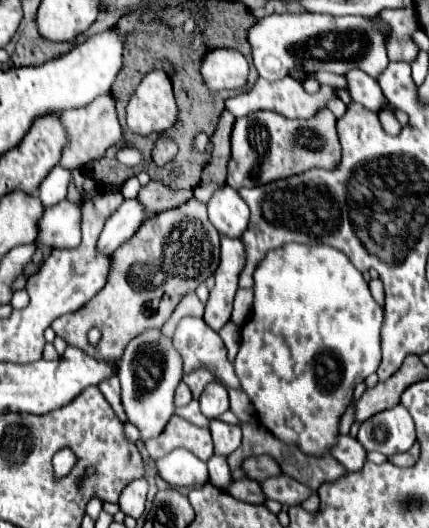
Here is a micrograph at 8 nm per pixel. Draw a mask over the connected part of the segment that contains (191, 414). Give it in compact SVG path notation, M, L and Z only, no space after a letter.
M196 399L190 401L190 403L184 405L184 407L176 407L174 415L182 417L182 419L194 423L194 425L200 425L200 427L208 427L208 421L210 421L210 419L206 419L206 417L200 413L200 407L198 407L198 401L196 401Z

